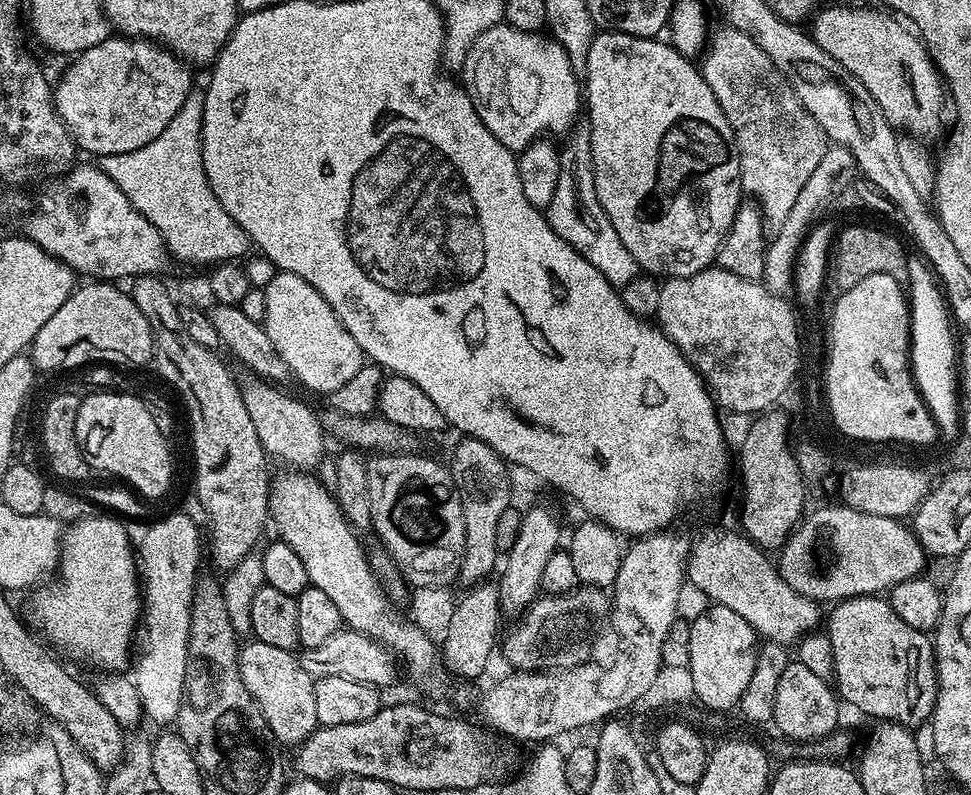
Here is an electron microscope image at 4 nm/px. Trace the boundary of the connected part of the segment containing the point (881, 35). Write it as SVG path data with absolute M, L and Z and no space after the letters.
M879 7L823 8L811 17L812 40L860 79L893 128L920 142L938 135L944 104L946 108L946 85L919 35L903 19Z

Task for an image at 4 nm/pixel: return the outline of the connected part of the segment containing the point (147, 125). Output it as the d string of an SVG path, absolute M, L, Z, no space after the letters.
M116 34L107 40L98 42L98 46L90 46L90 50L79 53L73 60L76 61L69 66L68 72L61 74L60 81L55 81L52 100L56 104L56 113L62 118L62 122L72 136L77 149L81 153L89 152L93 158L126 154L130 150L138 150L142 146L146 146L146 142L154 142L154 138L158 138L158 134L162 134L162 130L166 130L166 126L170 126L170 118L174 118L174 114L178 114L178 110L182 110L182 102L186 102L186 98L194 91L194 84L192 84L193 69L181 60L176 53L169 52L159 43L143 38L125 38L123 35Z

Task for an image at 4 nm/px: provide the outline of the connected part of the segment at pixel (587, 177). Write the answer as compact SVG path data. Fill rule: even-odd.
M573 127L572 131L567 133L565 140L568 141L559 149L561 170L558 175L558 186L555 187L554 198L550 200L546 209L548 224L554 230L554 234L558 234L558 238L562 238L570 246L574 246L574 250L578 254L582 254L582 258L586 258L586 262L590 262L590 266L594 266L594 270L598 270L602 274L602 278L606 278L606 282L610 282L619 290L624 287L626 282L630 282L638 275L638 265L630 254L630 250L626 250L626 246L622 246L622 238L618 238L618 230L614 230L610 218L606 218L606 210L602 210L602 202L598 202L598 190L594 190L592 147L587 127Z

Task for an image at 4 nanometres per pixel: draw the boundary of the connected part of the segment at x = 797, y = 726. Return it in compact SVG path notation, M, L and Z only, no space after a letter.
M790 662L778 678L778 694L774 694L774 714L771 723L776 724L779 735L785 740L820 740L837 731L840 720L841 701L829 681L818 678L810 669Z

